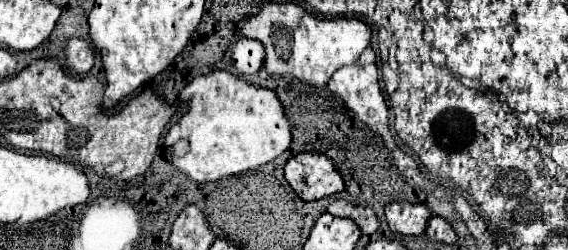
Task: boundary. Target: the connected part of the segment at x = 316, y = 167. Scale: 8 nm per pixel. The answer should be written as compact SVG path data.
M320 153L294 155L284 169L286 181L306 201L324 199L346 189L334 161Z

